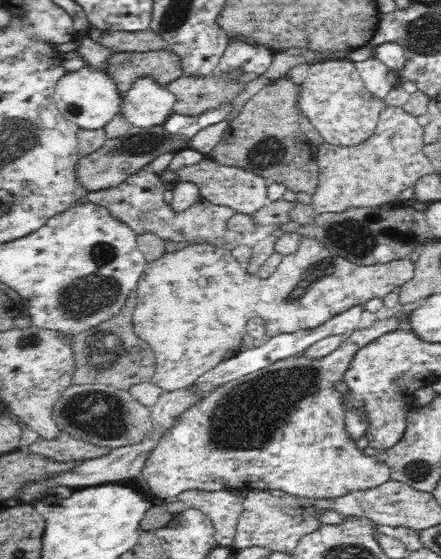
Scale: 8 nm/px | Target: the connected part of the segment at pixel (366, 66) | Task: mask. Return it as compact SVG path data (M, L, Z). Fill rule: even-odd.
M375 55L364 62L356 63L355 66L363 84L366 85L367 92L375 97L382 99L400 82L397 72L388 69Z

